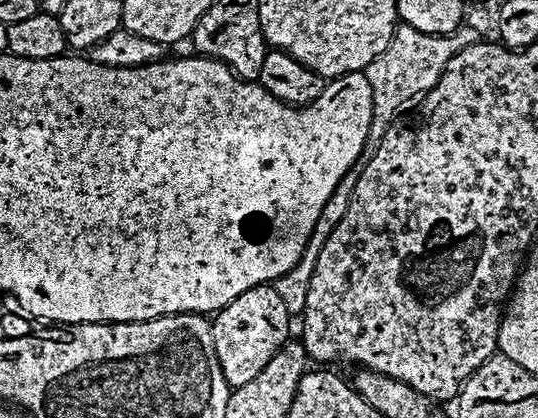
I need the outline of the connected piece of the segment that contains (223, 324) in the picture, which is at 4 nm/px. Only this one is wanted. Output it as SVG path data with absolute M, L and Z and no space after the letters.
M271 284L241 292L237 300L214 315L211 324L213 348L228 386L234 388L248 383L269 364L274 354L289 341L287 333L291 330L291 322L293 315L286 310L284 301Z

